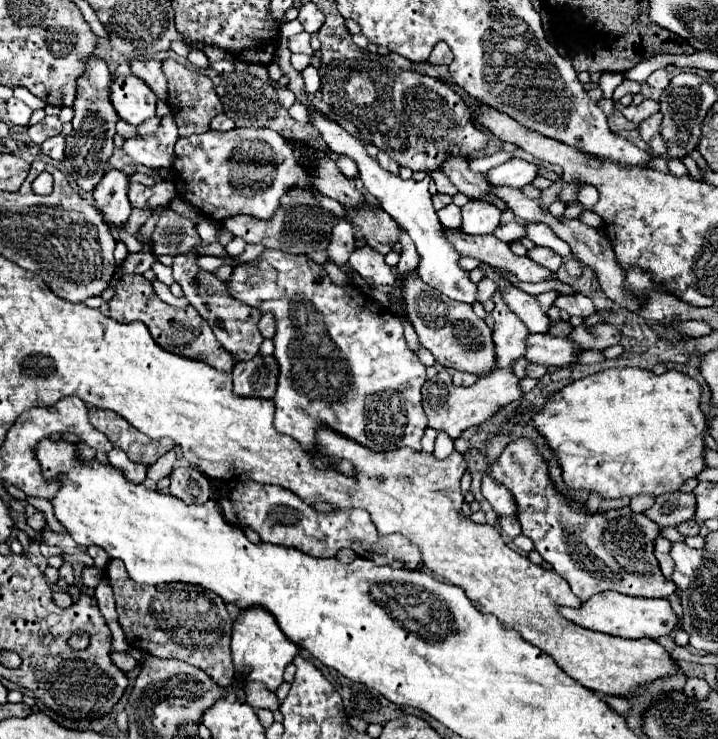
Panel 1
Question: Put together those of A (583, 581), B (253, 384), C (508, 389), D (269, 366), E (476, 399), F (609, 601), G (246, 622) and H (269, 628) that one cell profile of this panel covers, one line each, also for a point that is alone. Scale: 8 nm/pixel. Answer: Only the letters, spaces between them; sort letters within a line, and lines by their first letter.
A
B D
C E
F
G H

